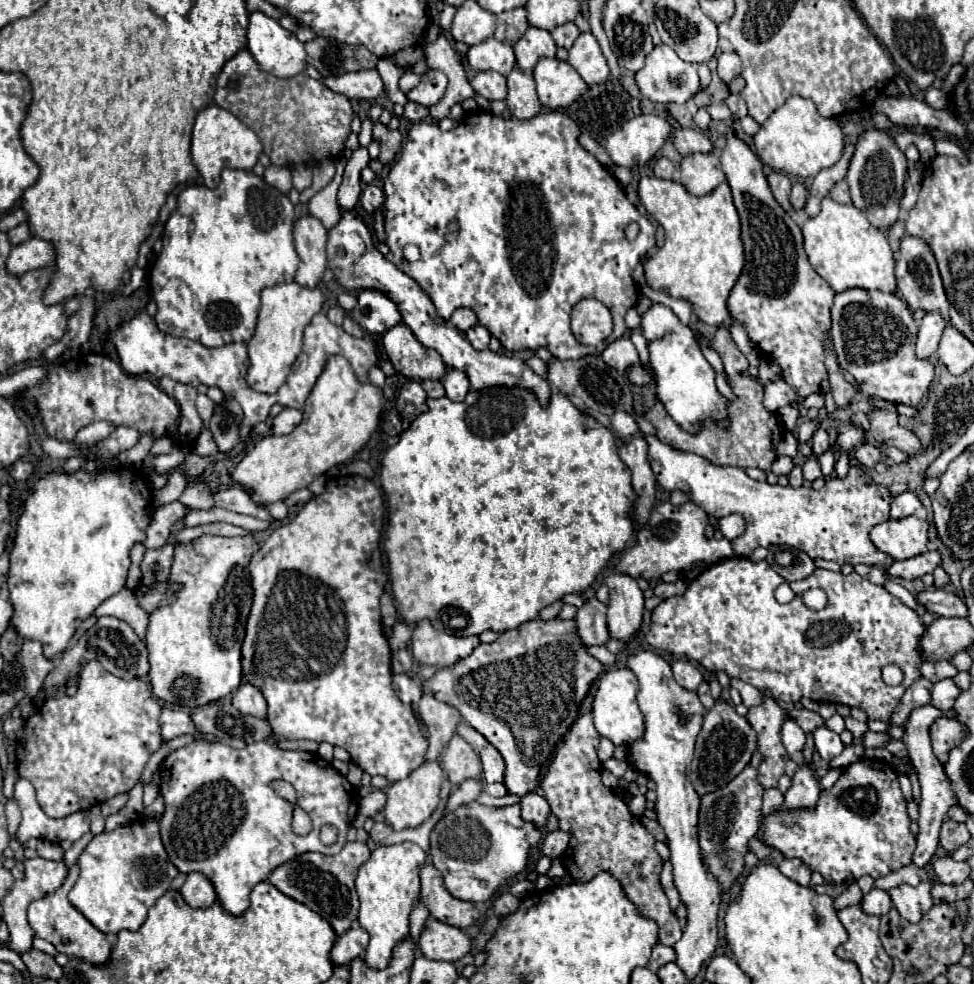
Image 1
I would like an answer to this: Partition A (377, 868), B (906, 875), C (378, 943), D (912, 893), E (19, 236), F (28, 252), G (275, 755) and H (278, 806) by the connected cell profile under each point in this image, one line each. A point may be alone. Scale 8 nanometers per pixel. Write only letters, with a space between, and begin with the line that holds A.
A C
B
D
E
F
G H

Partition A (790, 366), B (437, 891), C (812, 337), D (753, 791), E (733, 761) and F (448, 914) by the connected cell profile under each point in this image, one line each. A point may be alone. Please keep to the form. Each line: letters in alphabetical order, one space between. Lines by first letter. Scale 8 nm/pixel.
A C
B F
D
E

